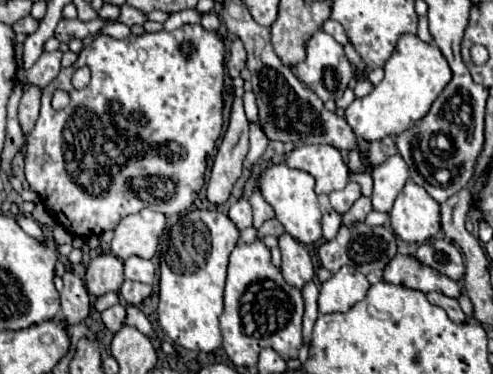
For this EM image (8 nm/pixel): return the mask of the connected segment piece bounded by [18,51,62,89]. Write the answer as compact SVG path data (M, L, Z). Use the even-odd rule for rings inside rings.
M62 51L54 53L42 53L40 59L30 69L18 69L18 79L22 79L28 85L44 89L48 83L52 83L60 73L60 57Z

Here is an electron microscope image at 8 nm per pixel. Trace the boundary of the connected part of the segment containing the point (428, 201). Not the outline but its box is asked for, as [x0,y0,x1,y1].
[390,181,440,243]

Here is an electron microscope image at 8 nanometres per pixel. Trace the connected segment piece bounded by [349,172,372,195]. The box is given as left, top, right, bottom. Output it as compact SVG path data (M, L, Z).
M349 172L350 180L356 181L362 185L362 193L364 195L370 195L372 193L372 177L368 175L368 173L350 173Z

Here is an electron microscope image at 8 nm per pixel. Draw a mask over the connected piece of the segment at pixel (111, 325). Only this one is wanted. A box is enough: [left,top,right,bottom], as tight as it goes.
[102,305,126,333]

